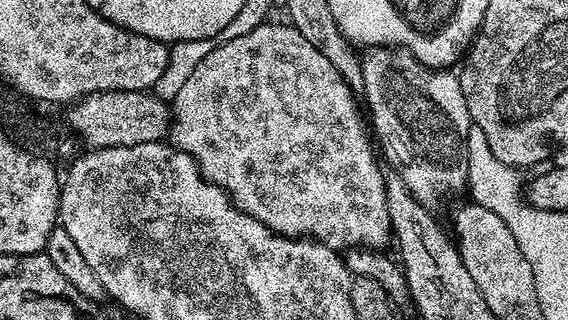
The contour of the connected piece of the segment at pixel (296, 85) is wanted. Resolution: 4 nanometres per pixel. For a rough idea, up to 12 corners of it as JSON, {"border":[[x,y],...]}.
{"border":[[284,20],[225,37],[170,142],[331,250],[393,241],[361,103]]}

